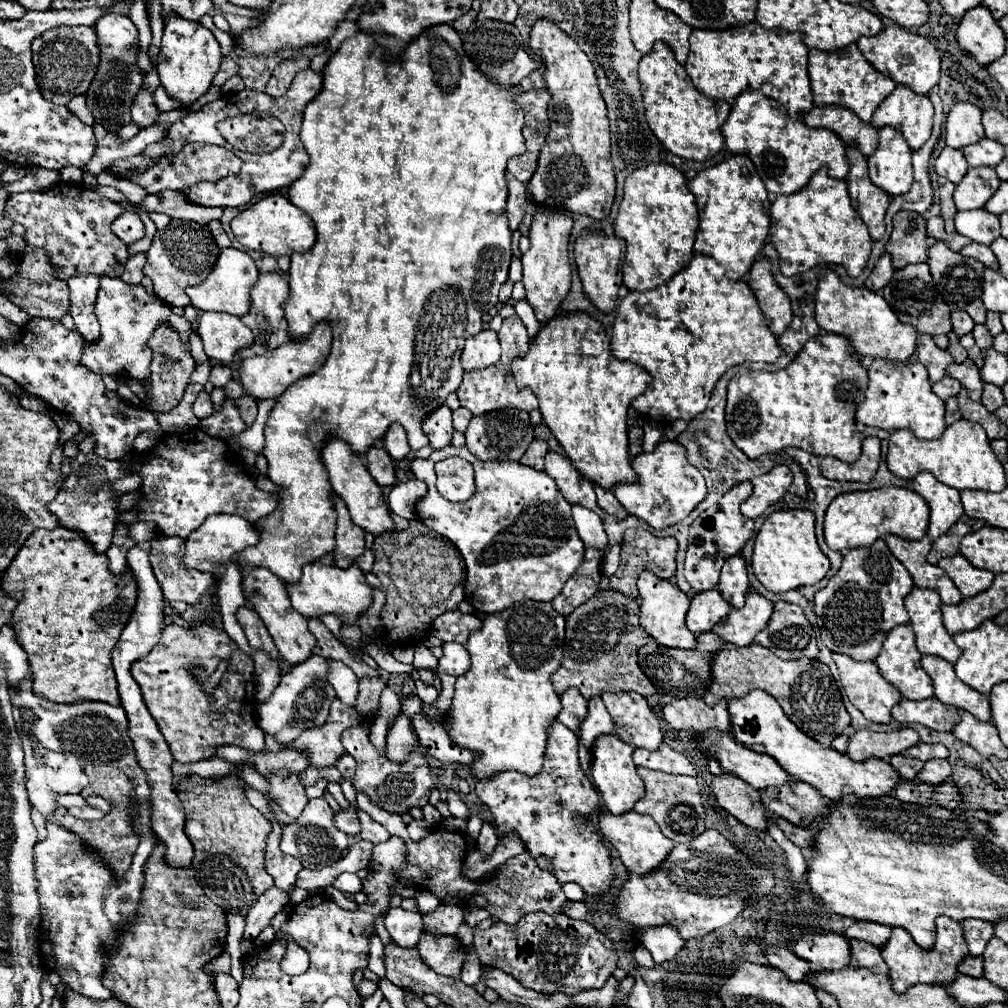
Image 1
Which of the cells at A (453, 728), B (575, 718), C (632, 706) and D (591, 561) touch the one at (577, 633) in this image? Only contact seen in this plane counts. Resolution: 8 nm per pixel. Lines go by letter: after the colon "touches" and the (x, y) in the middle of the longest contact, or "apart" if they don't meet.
A: touches (561, 659)
B: touches (577, 690)
C: touches (624, 691)
D: touches (582, 604)

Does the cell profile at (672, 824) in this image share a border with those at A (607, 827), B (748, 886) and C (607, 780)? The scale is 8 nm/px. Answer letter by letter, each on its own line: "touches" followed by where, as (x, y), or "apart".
A: touches (656, 823)
B: touches (692, 840)
C: touches (643, 784)

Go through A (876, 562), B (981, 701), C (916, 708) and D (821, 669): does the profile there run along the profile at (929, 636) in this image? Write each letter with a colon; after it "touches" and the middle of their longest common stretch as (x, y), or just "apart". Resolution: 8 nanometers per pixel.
A: touches (904, 604)
B: touches (938, 656)
C: apart
D: apart

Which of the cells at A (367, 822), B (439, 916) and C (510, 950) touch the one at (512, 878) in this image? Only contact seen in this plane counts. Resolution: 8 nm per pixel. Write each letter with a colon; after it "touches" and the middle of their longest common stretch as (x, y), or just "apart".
A: touches (374, 819)
B: touches (453, 905)
C: touches (527, 913)

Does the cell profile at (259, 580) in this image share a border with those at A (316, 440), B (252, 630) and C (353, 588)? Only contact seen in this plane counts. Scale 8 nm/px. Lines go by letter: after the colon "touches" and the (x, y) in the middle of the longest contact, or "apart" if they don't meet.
A: touches (269, 570)
B: touches (266, 629)
C: touches (291, 603)

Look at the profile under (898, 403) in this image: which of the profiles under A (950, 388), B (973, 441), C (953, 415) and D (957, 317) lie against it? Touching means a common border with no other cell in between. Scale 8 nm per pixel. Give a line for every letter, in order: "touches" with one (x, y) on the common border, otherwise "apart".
A: touches (936, 394)
B: touches (917, 436)
C: touches (944, 413)
D: apart

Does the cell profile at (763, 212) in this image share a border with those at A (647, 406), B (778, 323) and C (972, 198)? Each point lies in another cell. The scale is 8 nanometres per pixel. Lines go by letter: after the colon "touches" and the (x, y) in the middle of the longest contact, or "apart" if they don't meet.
A: touches (725, 269)
B: touches (751, 267)
C: apart

